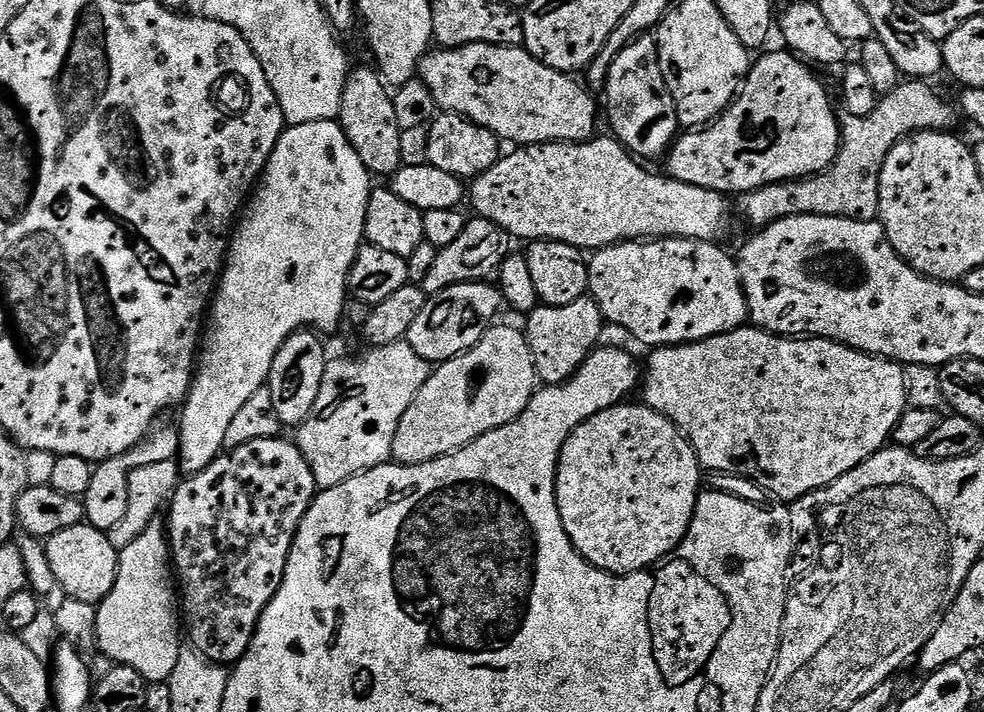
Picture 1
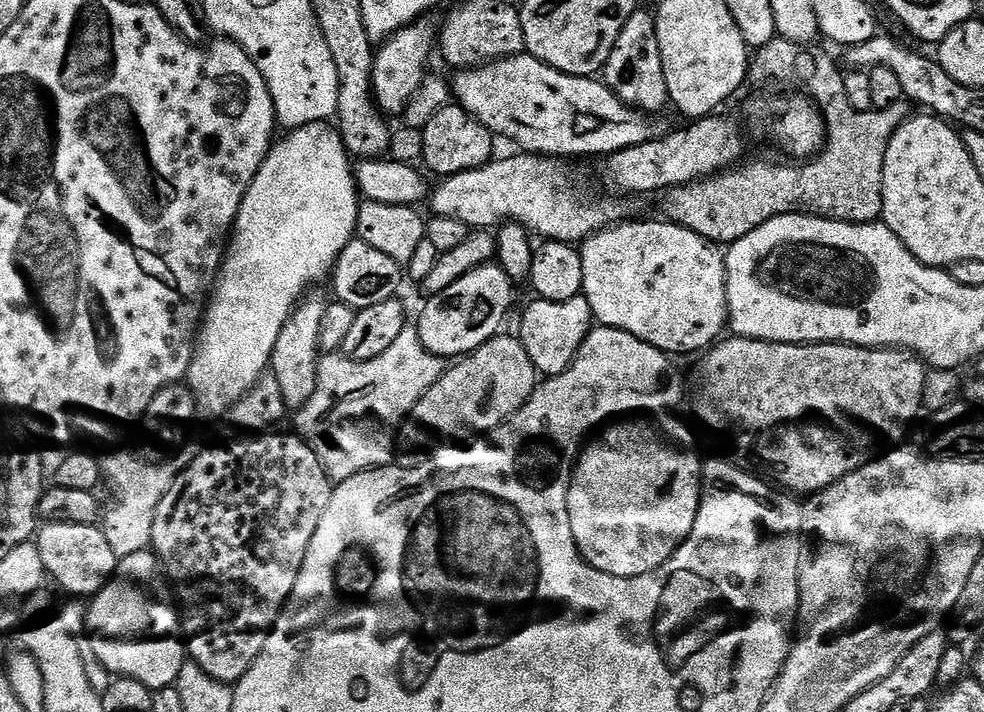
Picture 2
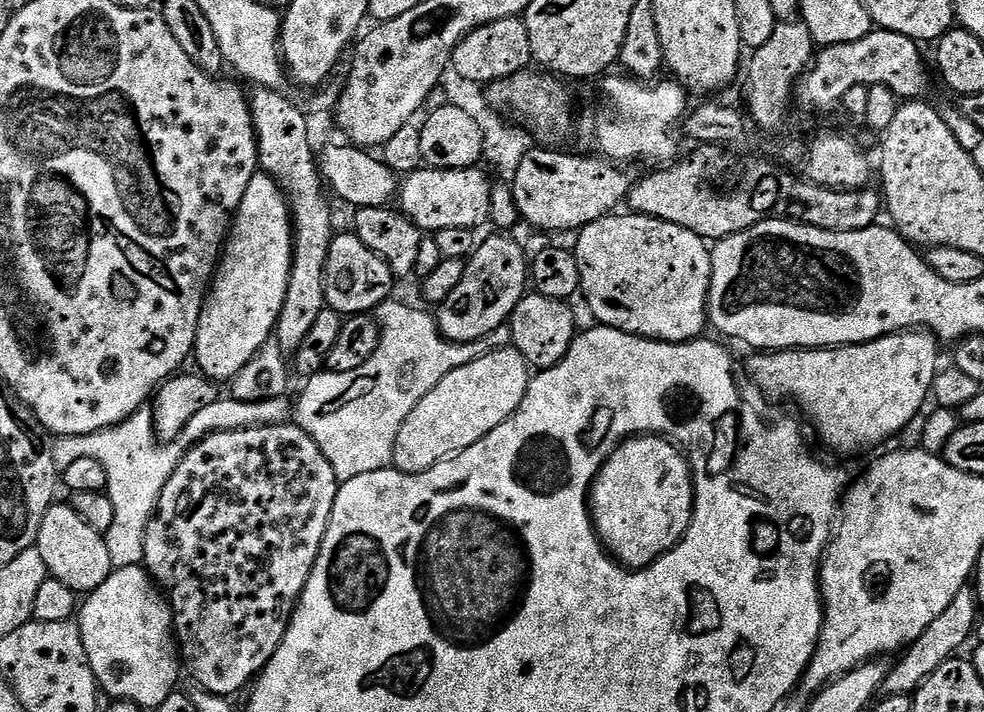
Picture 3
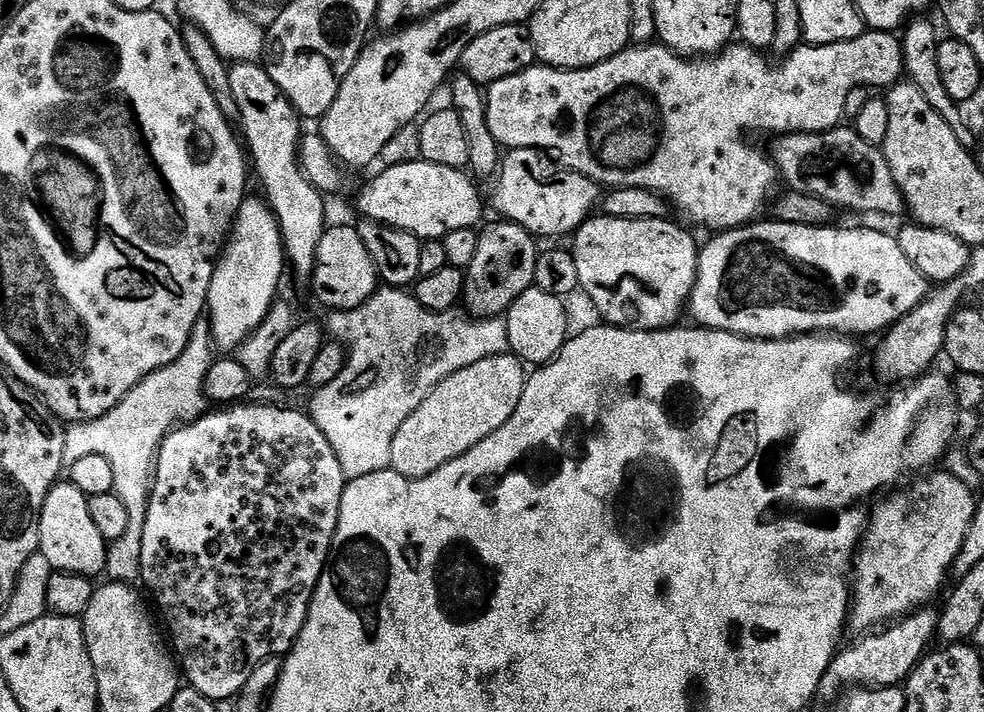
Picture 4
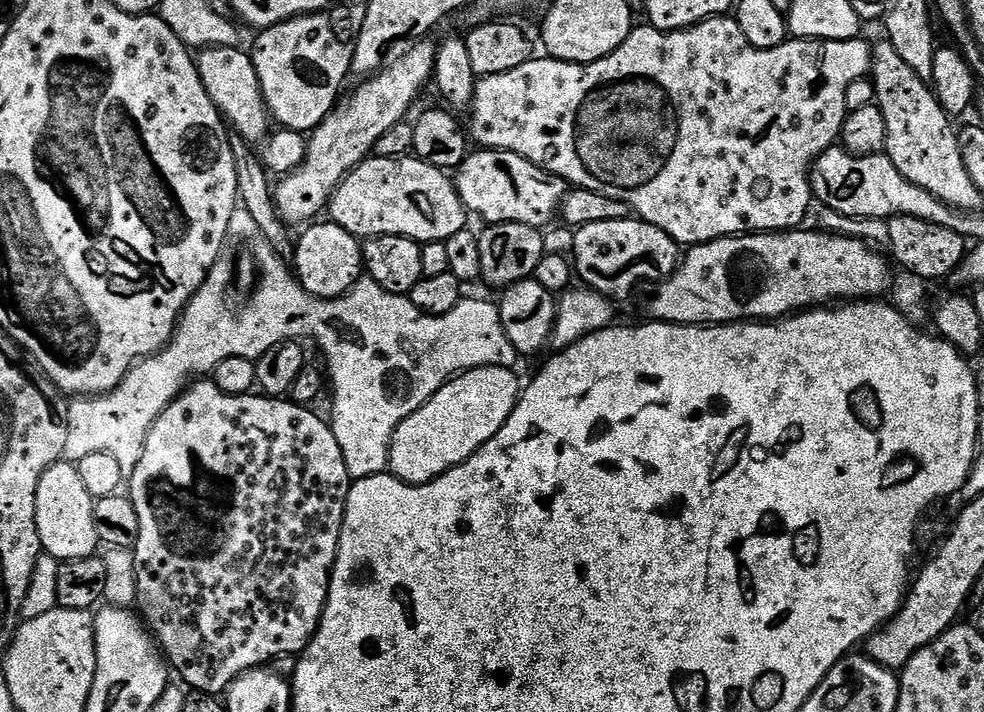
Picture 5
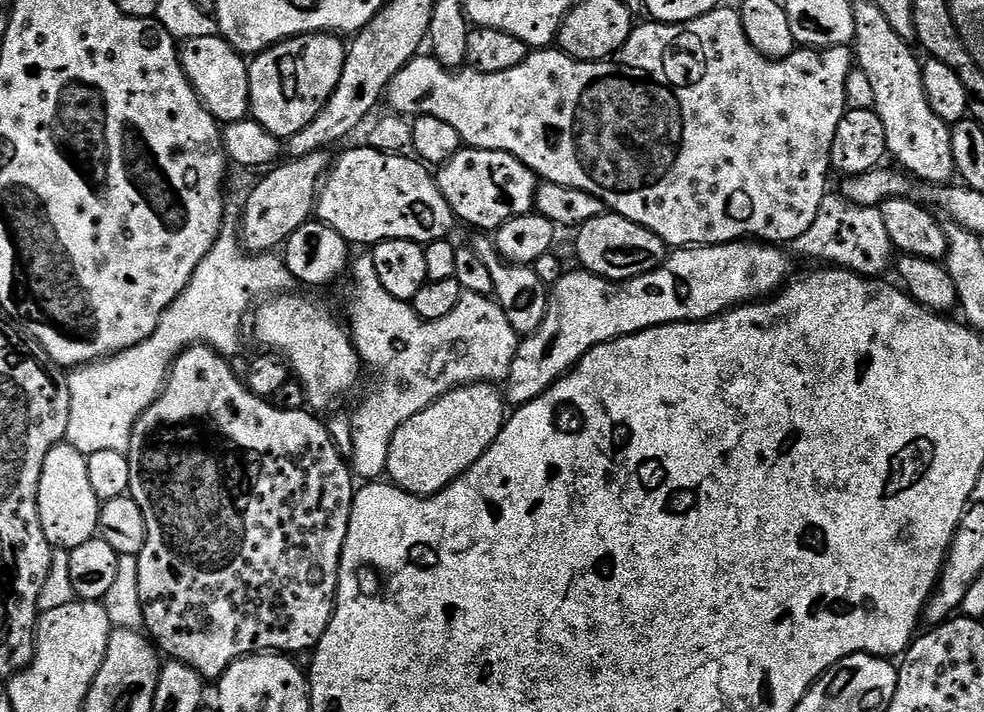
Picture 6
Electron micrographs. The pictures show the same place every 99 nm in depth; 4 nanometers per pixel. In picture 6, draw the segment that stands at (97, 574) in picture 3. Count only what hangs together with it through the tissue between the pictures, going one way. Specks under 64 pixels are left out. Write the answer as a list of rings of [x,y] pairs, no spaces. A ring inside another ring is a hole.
[[[67,442],[54,446],[50,454],[46,454],[46,462],[42,466],[42,478],[38,486],[38,514],[42,522],[42,534],[46,534],[46,542],[50,542],[53,549],[70,550],[74,546],[82,546],[82,542],[90,542],[97,535],[100,527],[100,506],[102,501],[94,494],[90,487],[90,470],[87,455]]]

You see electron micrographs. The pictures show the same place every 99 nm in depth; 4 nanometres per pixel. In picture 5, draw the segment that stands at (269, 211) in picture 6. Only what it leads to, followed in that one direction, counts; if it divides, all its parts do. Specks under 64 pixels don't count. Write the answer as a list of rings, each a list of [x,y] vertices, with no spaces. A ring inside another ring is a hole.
[[[425,38],[414,44],[402,58],[392,61],[388,67],[367,77],[364,84],[348,101],[345,99],[333,108],[330,115],[307,137],[308,154],[300,166],[283,177],[274,188],[276,208],[281,219],[289,226],[307,225],[315,221],[320,211],[327,209],[340,183],[362,161],[373,155],[378,138],[390,130],[390,126],[405,123],[412,103],[424,87],[429,87],[436,70],[436,44]]]

